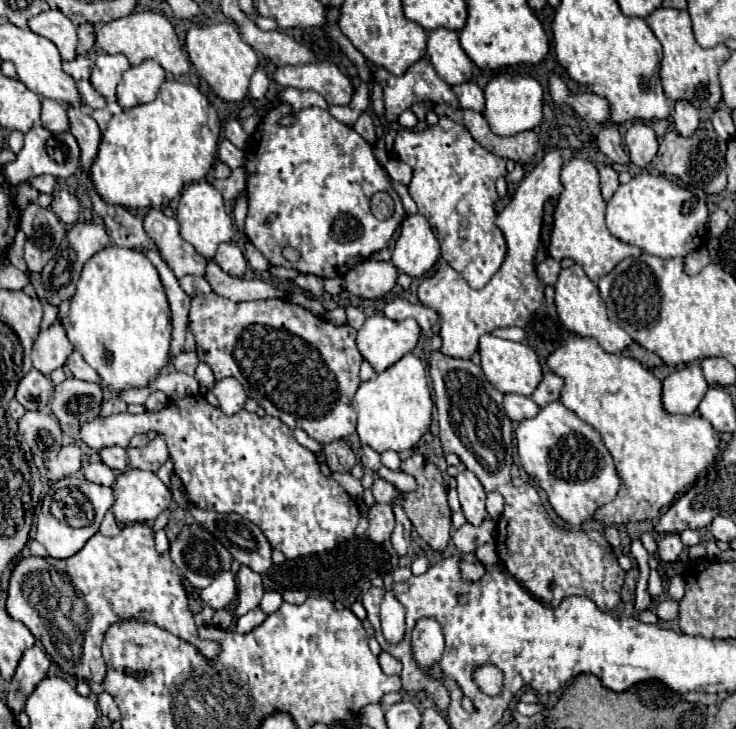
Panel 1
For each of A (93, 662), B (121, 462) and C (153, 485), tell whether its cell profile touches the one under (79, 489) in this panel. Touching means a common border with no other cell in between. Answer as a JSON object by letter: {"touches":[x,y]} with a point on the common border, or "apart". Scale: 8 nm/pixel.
{"A":{"touches":[77,552]},"B":"apart","C":{"touches":[113,497]}}

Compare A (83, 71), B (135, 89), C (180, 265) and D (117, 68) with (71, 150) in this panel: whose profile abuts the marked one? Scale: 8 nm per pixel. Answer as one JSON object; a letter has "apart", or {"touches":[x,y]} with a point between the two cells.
{"A":"apart","B":"apart","C":"apart","D":"apart"}

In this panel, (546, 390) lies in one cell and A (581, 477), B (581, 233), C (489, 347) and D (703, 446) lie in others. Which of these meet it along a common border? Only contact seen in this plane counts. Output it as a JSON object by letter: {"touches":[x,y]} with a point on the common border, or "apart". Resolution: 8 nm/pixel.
{"A":{"touches":[549,402]},"B":"apart","C":{"touches":[538,383]},"D":{"touches":[561,377]}}

